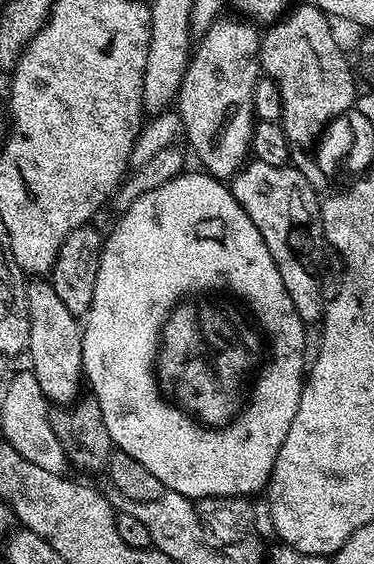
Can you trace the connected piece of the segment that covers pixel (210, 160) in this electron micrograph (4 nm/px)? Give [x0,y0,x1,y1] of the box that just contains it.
[176,17,260,180]

